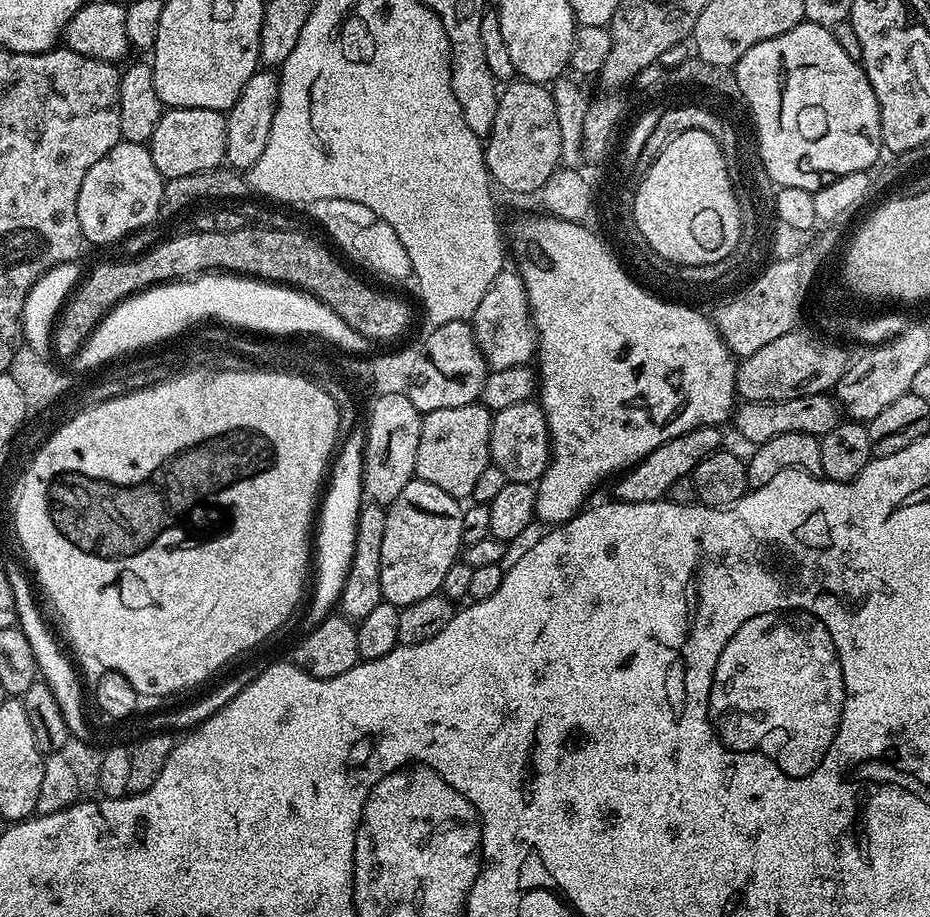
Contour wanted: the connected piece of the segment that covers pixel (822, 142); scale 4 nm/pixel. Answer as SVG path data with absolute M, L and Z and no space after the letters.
M807 22L794 26L794 30L786 30L786 34L778 34L778 38L770 38L766 42L758 42L758 46L750 46L746 54L734 66L738 86L744 95L751 113L751 120L755 124L756 134L760 140L760 156L774 185L785 188L786 186L798 186L798 190L817 192L826 181L834 176L845 176L851 172L868 172L871 164L882 153L880 143L880 107L876 101L874 90L868 81L868 75L863 70L861 61L850 58L842 46L838 46L838 38L834 38L832 29L823 28L817 24Z

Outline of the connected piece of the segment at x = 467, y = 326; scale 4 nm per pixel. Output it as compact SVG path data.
M467 320L446 322L435 325L431 331L409 376L406 395L410 402L414 402L421 414L477 403L490 369L476 344L471 323Z

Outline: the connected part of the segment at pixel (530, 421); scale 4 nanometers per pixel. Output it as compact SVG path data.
M527 400L518 402L518 406L506 406L506 410L498 410L492 418L490 426L490 442L488 443L488 455L491 463L501 468L507 481L522 482L535 485L548 469L548 462L552 458L552 442L548 438L548 423L544 417L539 403Z

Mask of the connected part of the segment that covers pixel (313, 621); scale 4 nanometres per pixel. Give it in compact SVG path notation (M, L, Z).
M357 424L351 432L341 441L339 445L337 454L333 457L330 471L328 474L329 482L327 483L321 504L320 511L318 514L318 521L316 524L316 535L318 534L318 538L314 540L314 580L316 576L316 586L314 588L314 598L312 600L312 604L310 606L310 614L308 616L309 625L315 626L321 623L325 619L325 617L331 615L332 609L339 603L340 592L342 590L342 586L345 584L345 576L349 572L350 562L353 560L353 552L354 546L356 545L356 536L357 536L357 520L358 514L360 513L360 509L364 504L364 495L363 495L363 474L364 474L364 442L367 440L367 431L363 425Z

